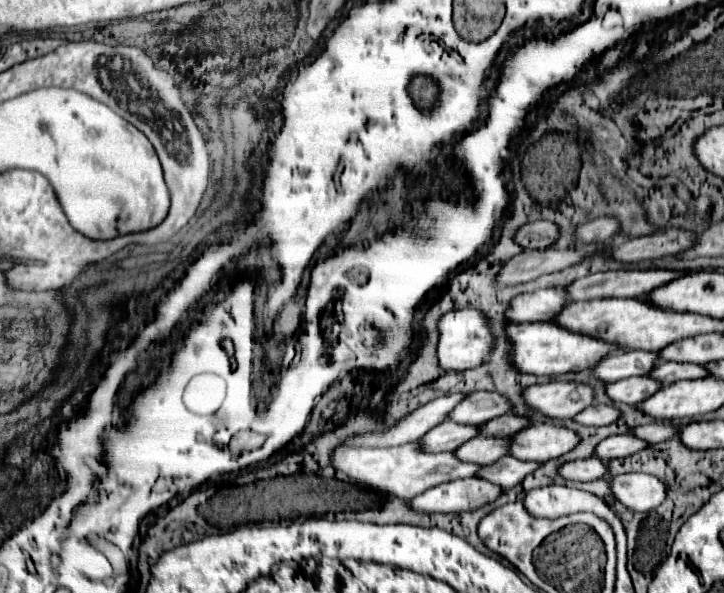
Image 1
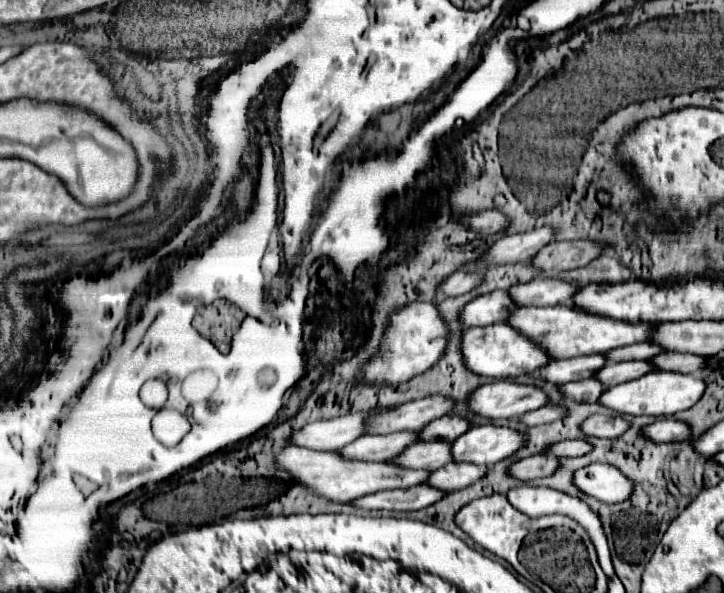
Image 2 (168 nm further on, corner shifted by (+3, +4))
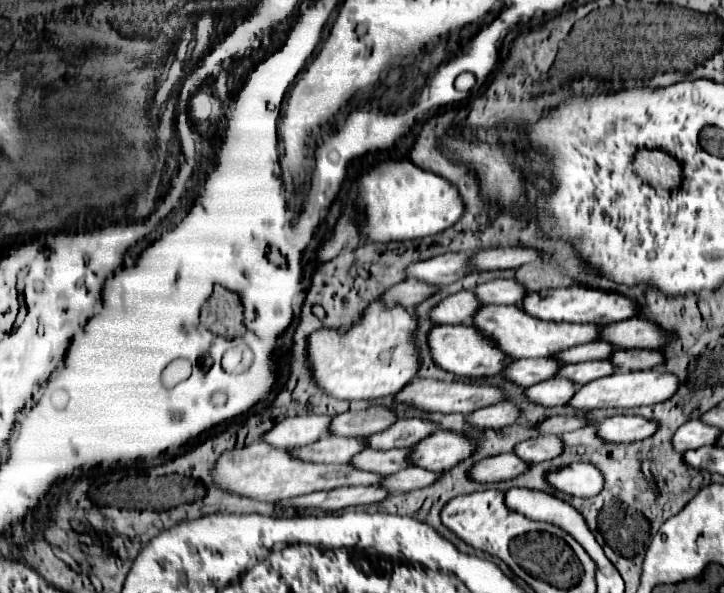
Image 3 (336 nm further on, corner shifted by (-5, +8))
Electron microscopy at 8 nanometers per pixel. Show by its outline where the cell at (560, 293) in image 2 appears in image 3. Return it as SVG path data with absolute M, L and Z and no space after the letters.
M493 279L493 281L487 281L479 287L475 287L475 295L479 297L481 303L489 305L489 303L495 303L495 305L521 305L523 299L529 295L527 287L515 279Z

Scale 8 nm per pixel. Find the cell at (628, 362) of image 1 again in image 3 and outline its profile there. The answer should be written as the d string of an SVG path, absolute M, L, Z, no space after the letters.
M551 357L551 359L515 359L507 365L505 375L523 387L531 387L535 383L553 379L555 371L559 371L559 367L563 367L563 365L557 363L555 357Z

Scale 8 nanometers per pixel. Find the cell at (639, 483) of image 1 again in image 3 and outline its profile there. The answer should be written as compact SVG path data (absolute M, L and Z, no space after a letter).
M573 463L555 469L547 475L547 481L555 489L575 497L593 497L603 491L603 473L597 467L591 467L591 463Z

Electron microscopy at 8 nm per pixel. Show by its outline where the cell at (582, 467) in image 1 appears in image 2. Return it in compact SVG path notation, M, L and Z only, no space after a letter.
M533 455L533 457L525 457L525 459L519 459L519 461L511 463L509 475L513 479L519 479L519 481L531 481L531 479L551 475L551 471L555 471L555 467L559 467L557 459L547 459L543 455Z

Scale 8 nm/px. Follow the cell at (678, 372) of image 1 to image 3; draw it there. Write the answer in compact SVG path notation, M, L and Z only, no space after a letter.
M585 361L585 363L575 363L575 365L563 365L559 371L561 377L567 377L567 379L575 381L577 385L591 383L591 381L595 381L599 377L607 377L611 373L615 373L615 367L609 361Z

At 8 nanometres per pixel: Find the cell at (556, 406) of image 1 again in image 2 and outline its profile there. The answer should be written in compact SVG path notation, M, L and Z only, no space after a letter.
M493 381L471 391L467 405L481 417L509 419L547 405L547 395L537 387L519 385L513 381Z

